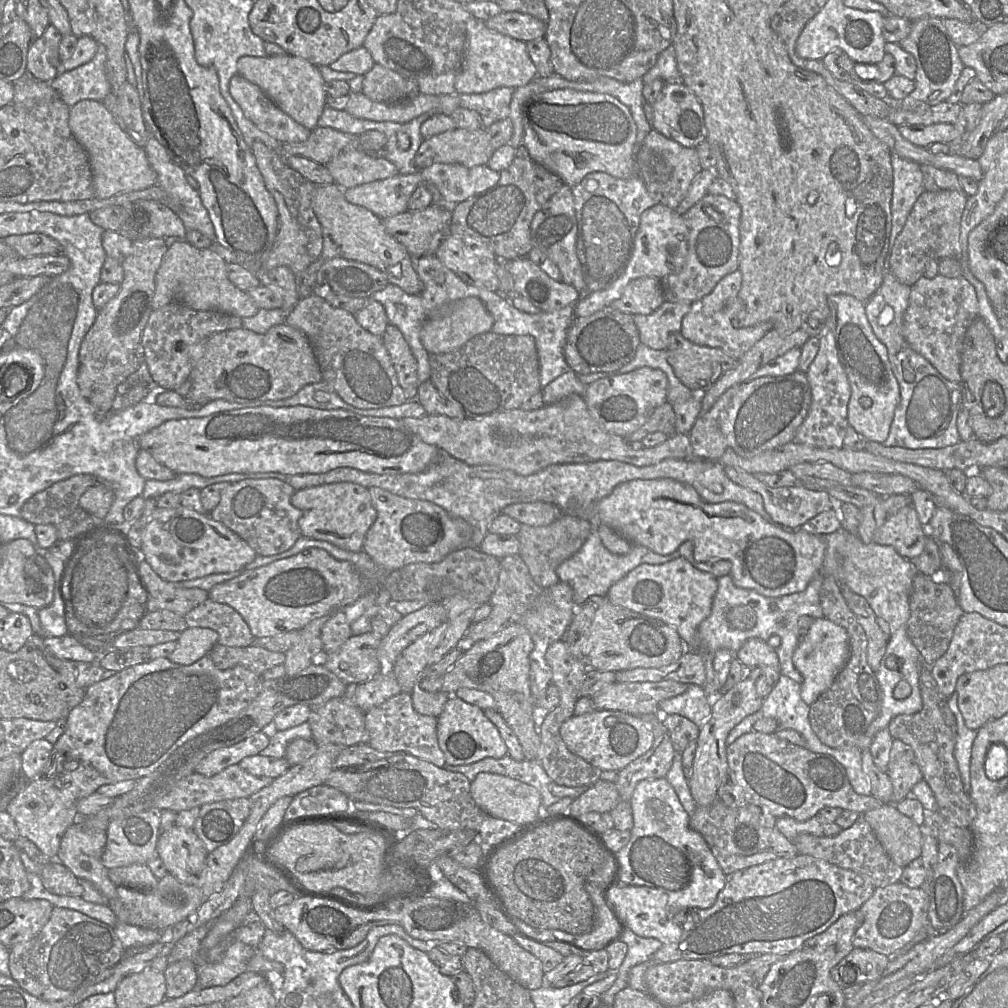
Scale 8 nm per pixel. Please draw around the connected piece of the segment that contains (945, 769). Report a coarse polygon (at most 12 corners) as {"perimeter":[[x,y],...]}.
{"perimeter":[[928,667],[922,709],[894,717],[939,814],[970,828],[976,809],[954,756],[957,723]]}

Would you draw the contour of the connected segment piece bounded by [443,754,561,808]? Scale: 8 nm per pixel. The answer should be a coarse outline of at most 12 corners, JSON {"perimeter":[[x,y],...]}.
{"perimeter":[[510,755],[466,765],[445,764],[473,781],[481,772],[503,775],[535,787],[547,808],[561,798],[538,760]]}

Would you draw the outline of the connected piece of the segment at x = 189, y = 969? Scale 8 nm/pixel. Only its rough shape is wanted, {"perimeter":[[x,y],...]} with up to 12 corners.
{"perimeter":[[191,960],[171,963],[163,973],[167,999],[196,987]]}

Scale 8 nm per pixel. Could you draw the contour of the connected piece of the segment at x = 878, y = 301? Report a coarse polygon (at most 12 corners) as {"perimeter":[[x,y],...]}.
{"perimeter":[[886,270],[865,302],[900,389],[888,447],[961,441],[962,387],[903,336],[911,287]]}

